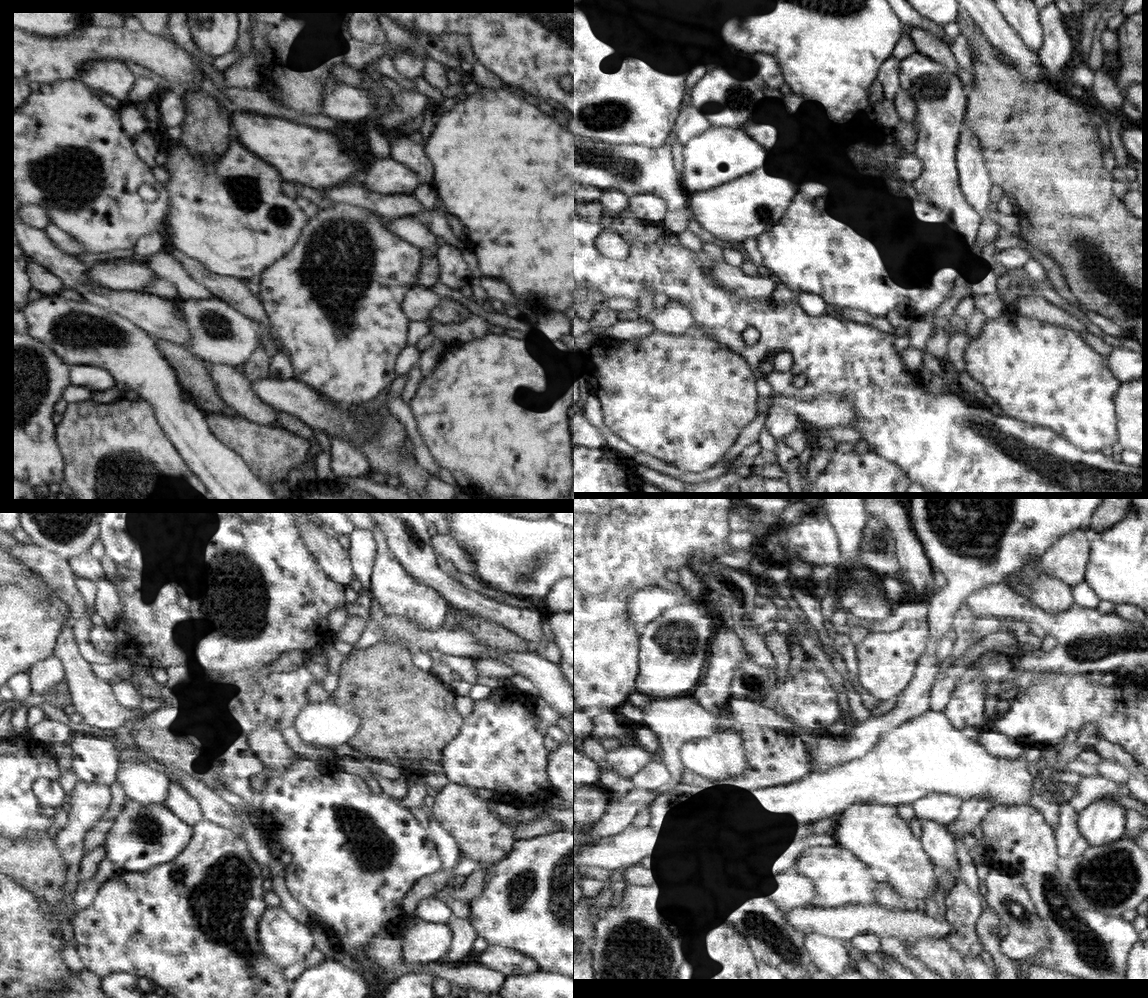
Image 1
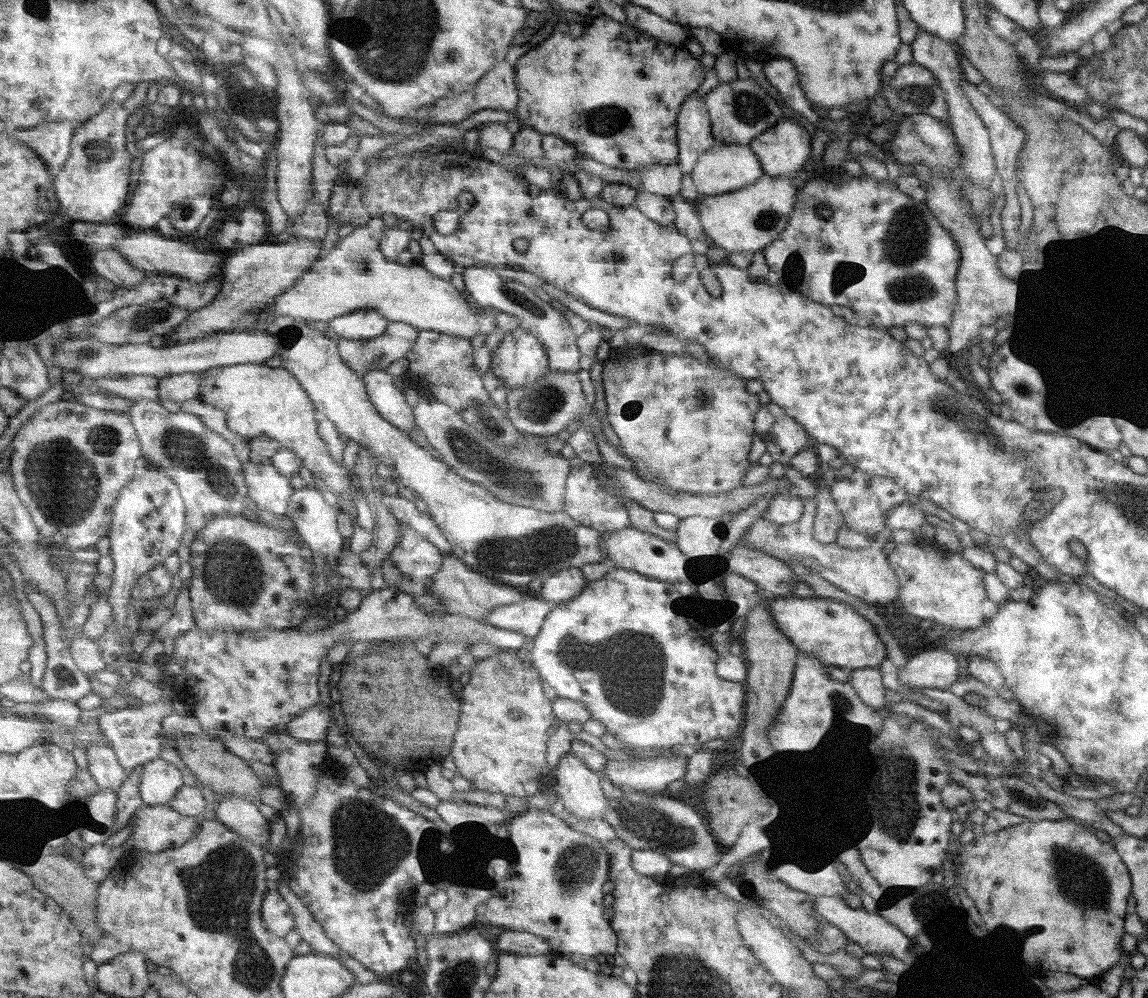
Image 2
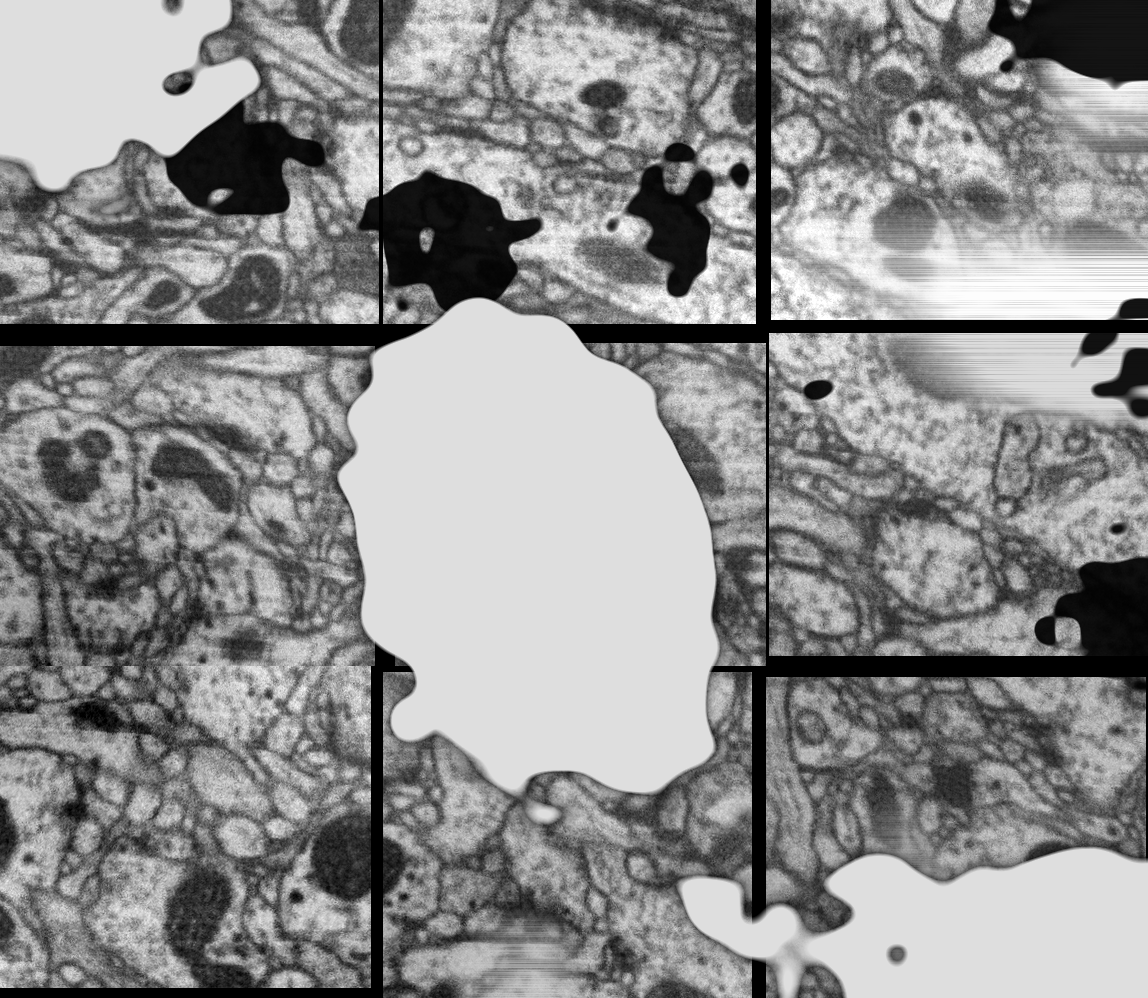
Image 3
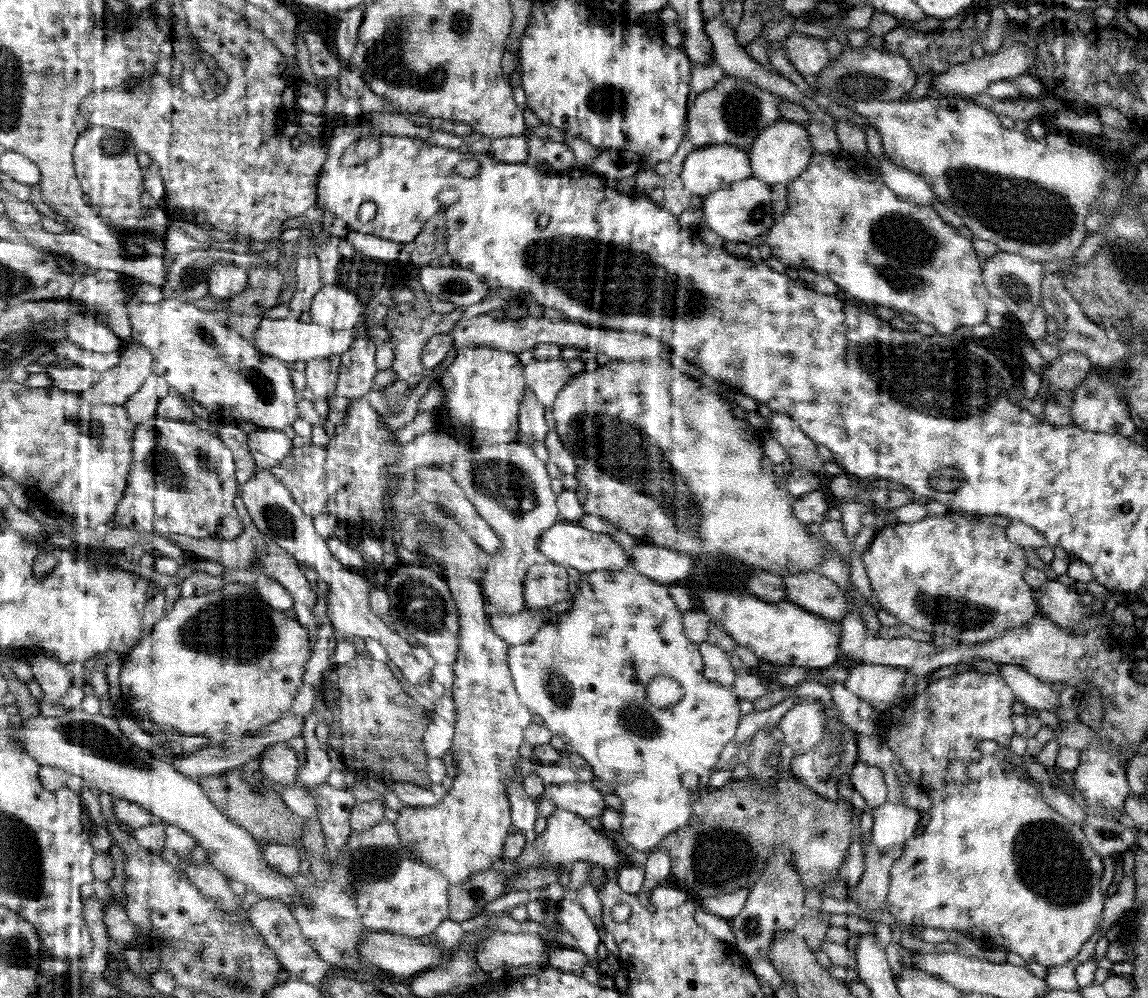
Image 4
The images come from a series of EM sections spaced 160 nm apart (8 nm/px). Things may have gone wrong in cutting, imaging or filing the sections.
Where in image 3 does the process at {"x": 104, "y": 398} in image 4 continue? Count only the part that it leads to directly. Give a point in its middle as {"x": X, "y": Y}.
{"x": 254, "y": 291}

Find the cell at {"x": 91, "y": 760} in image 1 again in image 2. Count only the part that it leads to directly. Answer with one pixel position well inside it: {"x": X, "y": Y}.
{"x": 102, "y": 763}

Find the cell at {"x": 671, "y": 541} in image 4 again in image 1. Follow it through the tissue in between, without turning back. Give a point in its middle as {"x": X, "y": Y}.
{"x": 685, "y": 399}

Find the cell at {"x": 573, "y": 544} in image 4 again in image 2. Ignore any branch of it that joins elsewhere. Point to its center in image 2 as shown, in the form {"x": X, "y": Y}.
{"x": 629, "y": 549}

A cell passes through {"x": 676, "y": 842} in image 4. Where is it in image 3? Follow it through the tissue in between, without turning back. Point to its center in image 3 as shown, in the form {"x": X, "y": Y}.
{"x": 728, "y": 820}

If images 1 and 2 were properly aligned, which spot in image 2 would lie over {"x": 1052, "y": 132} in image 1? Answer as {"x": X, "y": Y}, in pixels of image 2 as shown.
{"x": 1059, "y": 139}

